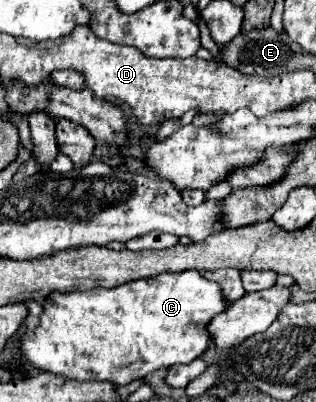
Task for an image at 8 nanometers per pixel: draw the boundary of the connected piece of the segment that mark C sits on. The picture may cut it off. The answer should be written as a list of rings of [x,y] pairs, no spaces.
[[[198,270],[158,274],[116,288],[92,288],[86,292],[68,294],[56,292],[44,306],[40,326],[22,336],[20,352],[40,370],[82,382],[108,380],[116,386],[126,386],[154,370],[166,370],[174,364],[190,364],[192,360],[200,358],[212,344],[212,334],[206,326],[226,306],[228,302],[222,296],[222,288],[216,282],[206,280]]]

